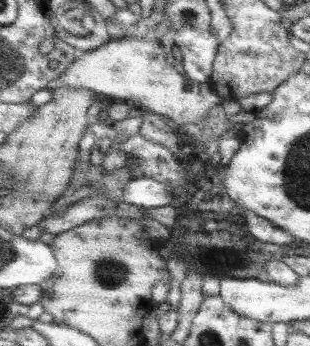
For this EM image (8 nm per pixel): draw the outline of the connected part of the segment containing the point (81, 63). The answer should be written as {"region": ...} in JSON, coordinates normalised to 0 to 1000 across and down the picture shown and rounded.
{"region":[[[455,69],[416,107],[352,116],[306,142],[248,153],[210,202],[145,254],[177,260],[190,249],[274,254],[368,295],[426,292],[435,306],[474,312],[474,324],[526,338],[565,367],[668,344],[668,315],[716,295],[671,240],[623,240],[587,217],[584,197],[539,185],[519,124],[500,110],[497,78]]]}

